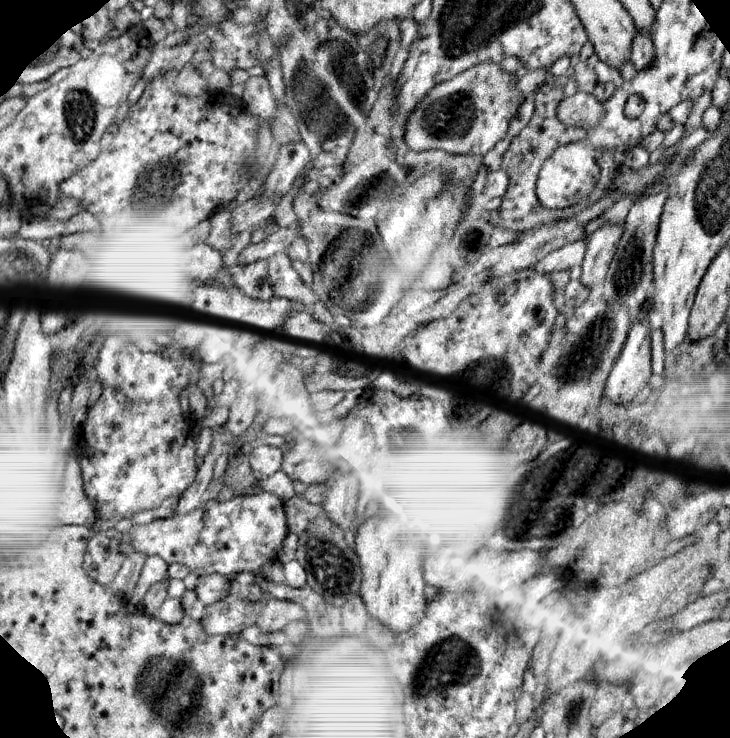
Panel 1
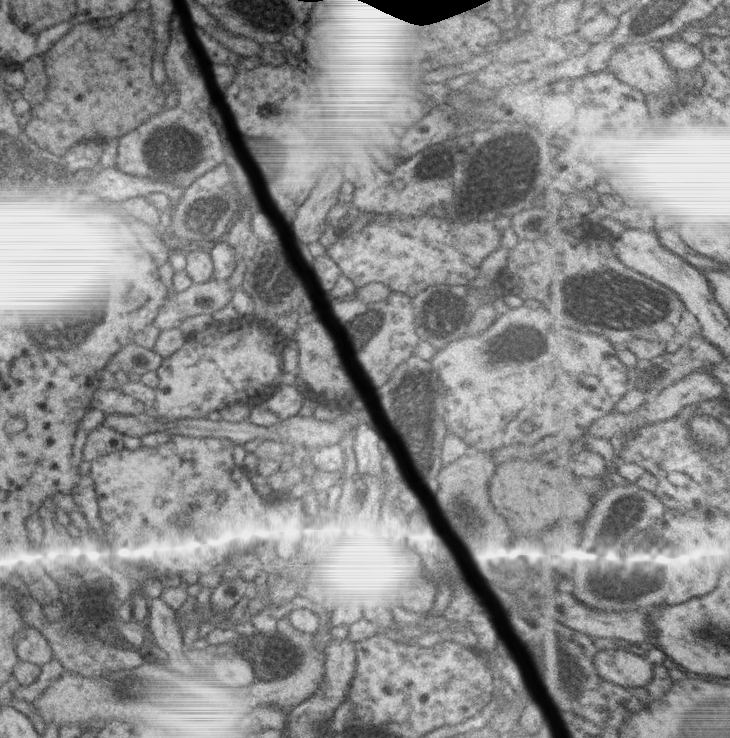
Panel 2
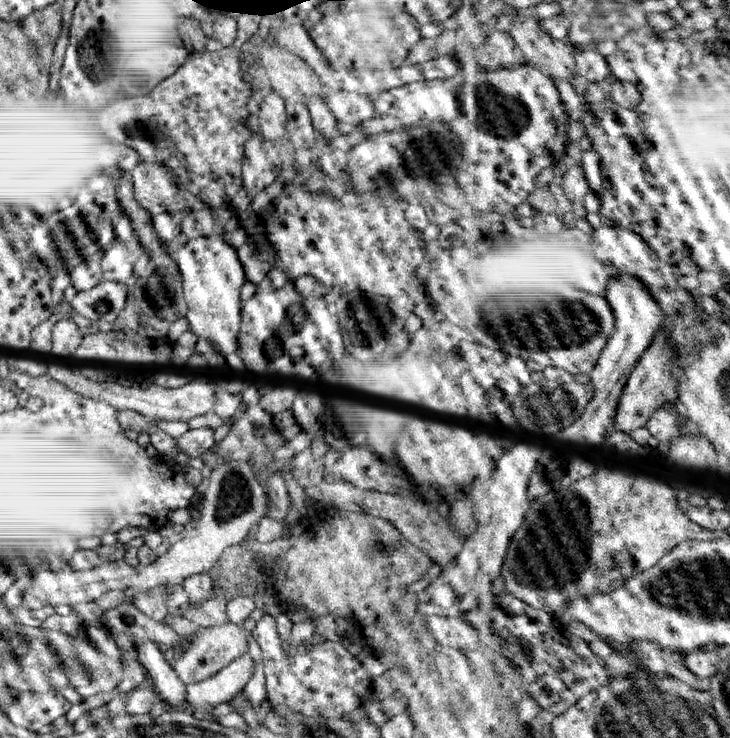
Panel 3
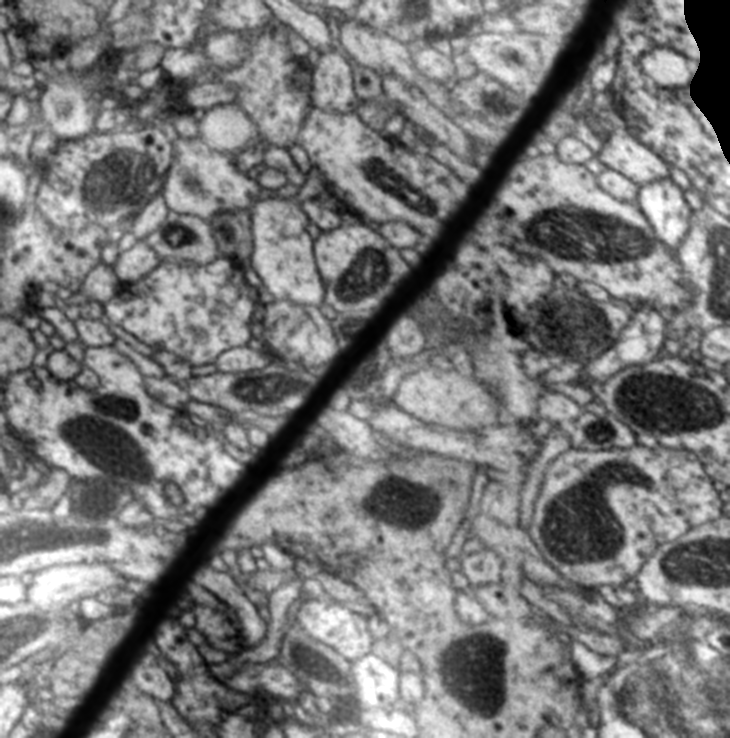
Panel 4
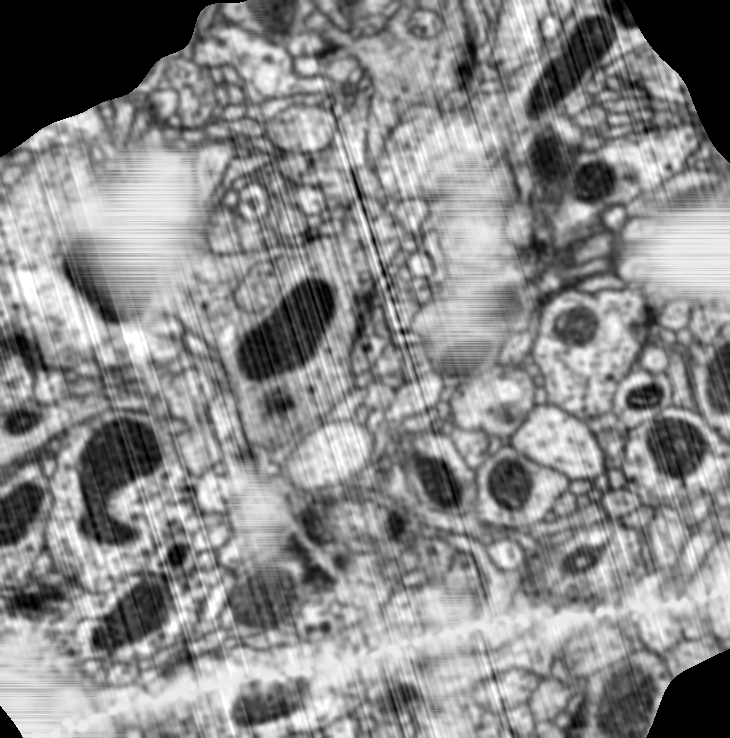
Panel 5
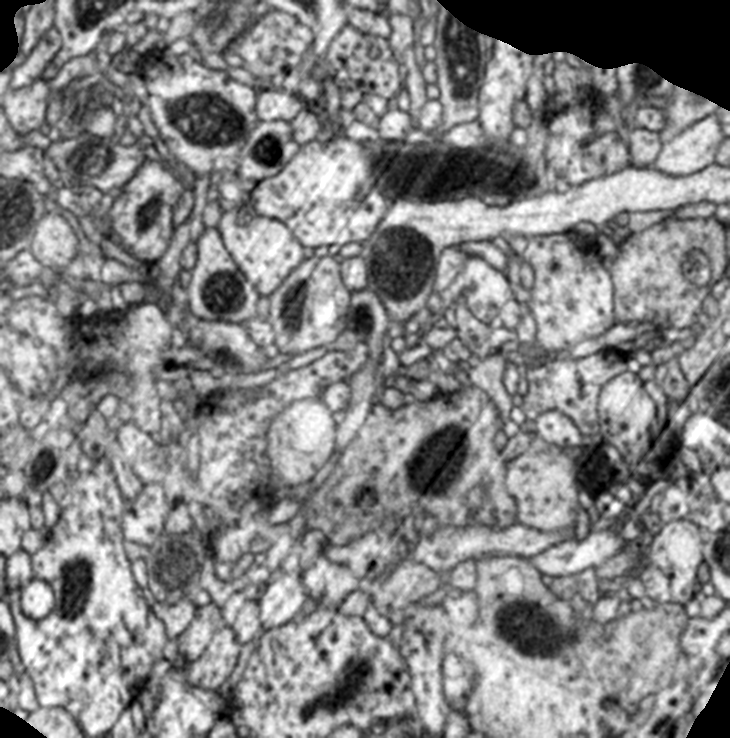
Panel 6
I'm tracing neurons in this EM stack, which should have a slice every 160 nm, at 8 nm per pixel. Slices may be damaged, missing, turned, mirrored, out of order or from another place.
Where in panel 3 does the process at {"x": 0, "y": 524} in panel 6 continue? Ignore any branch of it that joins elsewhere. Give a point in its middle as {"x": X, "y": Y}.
{"x": 632, "y": 255}

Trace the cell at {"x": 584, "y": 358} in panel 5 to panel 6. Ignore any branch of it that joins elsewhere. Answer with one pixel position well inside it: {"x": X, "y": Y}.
{"x": 326, "y": 192}

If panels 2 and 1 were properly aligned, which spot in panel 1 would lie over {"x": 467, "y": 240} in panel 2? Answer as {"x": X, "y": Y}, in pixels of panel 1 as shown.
{"x": 534, "y": 445}

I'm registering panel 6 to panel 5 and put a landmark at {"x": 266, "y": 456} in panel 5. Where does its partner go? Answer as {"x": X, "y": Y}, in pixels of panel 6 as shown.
{"x": 317, "y": 526}

